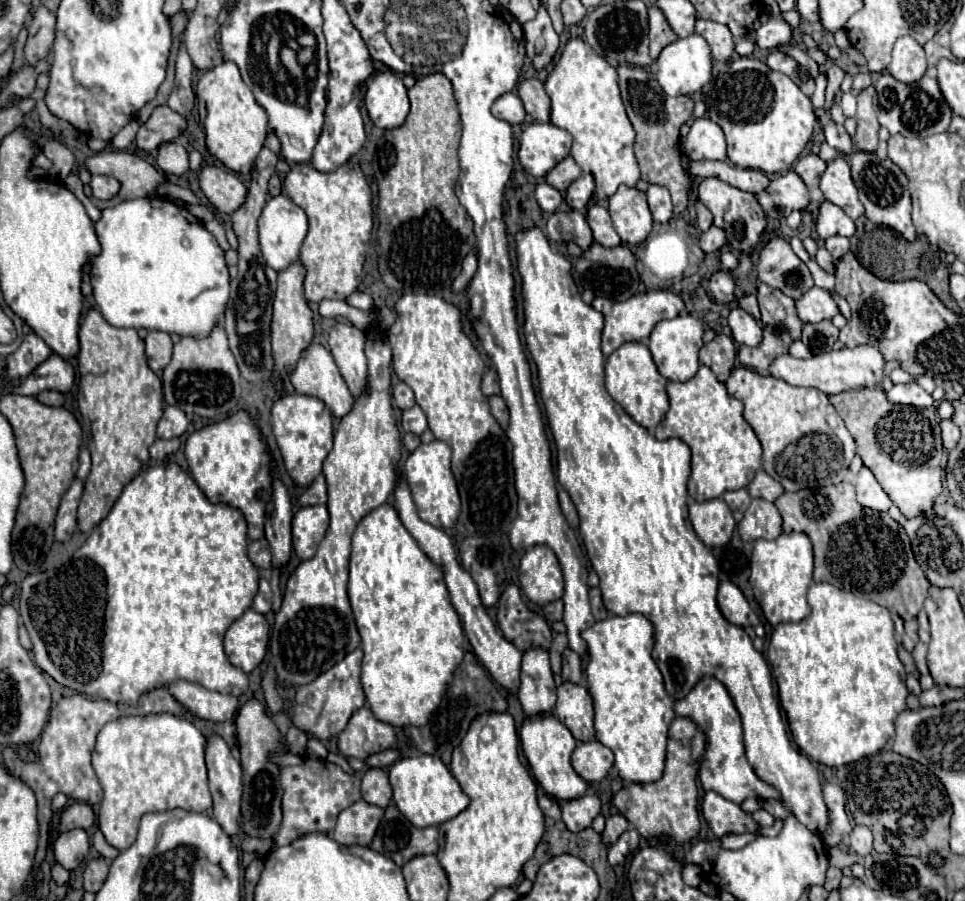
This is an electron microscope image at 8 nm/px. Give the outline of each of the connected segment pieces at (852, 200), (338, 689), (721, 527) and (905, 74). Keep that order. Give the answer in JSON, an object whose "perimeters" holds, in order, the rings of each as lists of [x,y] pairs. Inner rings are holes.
{"perimeters":[[[[837,156],[827,164],[827,170],[821,176],[821,192],[825,200],[837,204],[851,220],[863,216],[863,206],[857,198],[857,188],[849,174],[849,164],[843,156]]],[[[357,648],[351,654],[347,654],[339,664],[335,664],[331,670],[323,672],[317,680],[297,688],[291,720],[299,730],[305,730],[319,740],[329,740],[345,728],[349,716],[365,704],[365,694],[359,682],[361,658],[363,658],[363,650]]],[[[721,498],[703,502],[693,500],[689,504],[689,516],[697,536],[707,546],[725,546],[731,540],[735,520],[731,516],[729,506]]],[[[903,36],[893,46],[893,62],[887,70],[895,80],[903,84],[915,84],[917,80],[921,80],[927,70],[923,46],[911,36]]]]}

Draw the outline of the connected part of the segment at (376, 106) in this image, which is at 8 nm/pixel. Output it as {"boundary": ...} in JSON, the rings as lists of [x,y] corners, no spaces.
{"boundary":[[[391,70],[375,72],[365,94],[369,118],[379,128],[397,128],[409,114],[409,96],[401,76]]]}

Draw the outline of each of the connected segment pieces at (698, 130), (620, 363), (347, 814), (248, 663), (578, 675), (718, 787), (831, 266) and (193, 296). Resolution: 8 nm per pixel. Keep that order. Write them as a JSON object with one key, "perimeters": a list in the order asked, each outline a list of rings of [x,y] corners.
{"perimeters":[[[[697,118],[683,142],[691,160],[727,160],[723,130],[709,118]]],[[[629,342],[617,348],[605,364],[605,388],[611,398],[643,428],[655,432],[657,424],[663,422],[669,410],[669,396],[667,396],[667,380],[657,372],[651,352],[641,342]]],[[[359,800],[339,814],[337,826],[331,836],[343,846],[369,846],[377,832],[381,816],[383,808]]],[[[249,608],[229,626],[225,634],[225,654],[233,666],[249,674],[263,662],[267,654],[267,640],[269,624],[265,616]]],[[[569,648],[563,652],[563,680],[569,680],[573,684],[583,682],[583,660]]],[[[703,678],[697,682],[693,692],[685,696],[685,700],[675,702],[675,712],[677,716],[691,718],[699,730],[707,738],[705,746],[705,756],[699,768],[699,782],[705,790],[715,790],[723,798],[741,804],[745,798],[761,798],[761,800],[781,800],[781,794],[767,782],[763,782],[755,770],[751,768],[745,748],[743,748],[743,732],[741,732],[741,718],[737,708],[733,706],[733,700],[725,686],[715,680],[715,678]]],[[[819,246],[815,258],[817,258],[817,264],[819,264],[823,270],[827,270],[827,272],[833,272],[833,270],[835,270],[835,260],[833,260],[833,256],[829,256],[829,252],[827,252],[825,246]]],[[[137,198],[105,208],[95,230],[101,242],[101,254],[91,260],[91,286],[99,312],[111,326],[145,328],[167,334],[207,338],[225,314],[231,278],[225,264],[225,252],[215,236],[183,206],[165,198]]]]}

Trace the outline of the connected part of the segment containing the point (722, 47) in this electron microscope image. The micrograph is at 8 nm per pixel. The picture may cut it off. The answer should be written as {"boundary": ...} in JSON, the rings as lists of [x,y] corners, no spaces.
{"boundary":[[[697,20],[695,24],[695,32],[701,34],[709,48],[711,48],[711,56],[713,60],[721,60],[721,62],[727,62],[733,52],[735,52],[735,40],[729,32],[727,26],[723,24],[717,24],[713,20]]]}

